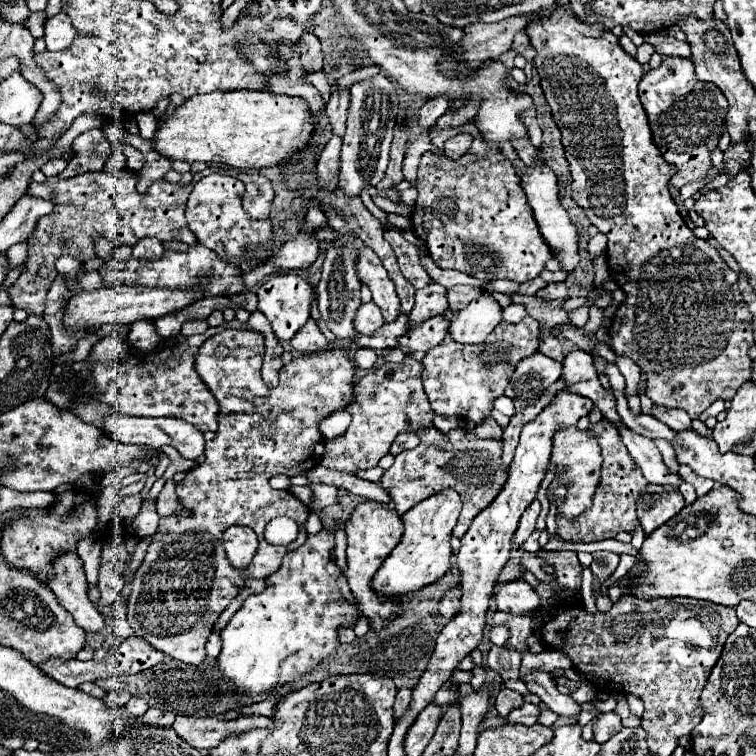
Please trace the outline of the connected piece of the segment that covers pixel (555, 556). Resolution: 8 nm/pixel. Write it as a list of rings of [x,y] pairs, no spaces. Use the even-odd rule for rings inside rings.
[[[540,551],[538,553],[546,563],[554,565],[556,581],[568,589],[578,591],[582,583],[582,567],[574,551]]]

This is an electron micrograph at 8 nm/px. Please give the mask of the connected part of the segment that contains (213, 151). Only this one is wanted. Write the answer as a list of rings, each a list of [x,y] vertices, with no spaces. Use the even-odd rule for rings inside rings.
[[[232,91],[208,93],[186,99],[174,113],[158,123],[152,149],[166,159],[224,163],[236,169],[274,167],[280,159],[312,143],[312,113],[300,97],[274,95],[268,91]]]

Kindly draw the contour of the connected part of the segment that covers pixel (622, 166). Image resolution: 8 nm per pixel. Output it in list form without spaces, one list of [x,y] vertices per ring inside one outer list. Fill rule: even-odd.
[[[558,7],[554,9],[548,17],[534,17],[528,25],[526,25],[526,35],[530,39],[530,45],[536,49],[536,57],[534,57],[534,67],[540,75],[540,85],[544,89],[544,97],[550,105],[552,117],[562,133],[562,145],[566,151],[566,159],[568,159],[568,167],[570,167],[570,177],[572,177],[572,199],[586,211],[586,217],[590,219],[590,223],[608,237],[608,249],[606,249],[606,261],[608,261],[608,269],[612,279],[620,285],[620,289],[626,293],[626,299],[618,305],[614,317],[612,317],[612,325],[610,325],[610,339],[612,339],[612,347],[616,355],[624,355],[630,357],[640,369],[646,371],[648,375],[648,385],[646,385],[646,395],[658,403],[658,405],[666,405],[668,409],[684,409],[692,419],[698,419],[716,399],[724,399],[730,401],[734,397],[734,393],[738,391],[738,387],[742,383],[746,383],[752,377],[752,361],[748,357],[748,349],[754,343],[752,337],[752,315],[738,291],[738,275],[724,263],[724,259],[718,255],[718,251],[704,239],[698,239],[692,229],[684,223],[678,205],[674,203],[674,199],[670,197],[668,191],[668,181],[670,177],[676,173],[676,167],[670,165],[668,161],[664,161],[664,157],[660,155],[658,147],[652,141],[652,129],[648,125],[648,117],[646,111],[638,99],[638,83],[644,75],[642,65],[630,57],[618,43],[618,37],[612,31],[606,31],[602,25],[586,25],[582,23],[570,9]],[[666,333],[672,333],[674,339],[666,337]]]

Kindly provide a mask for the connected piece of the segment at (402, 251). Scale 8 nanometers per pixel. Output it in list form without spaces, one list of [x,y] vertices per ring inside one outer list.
[[[398,229],[384,231],[384,239],[392,245],[396,257],[398,257],[398,265],[400,265],[402,275],[416,289],[421,289],[431,282],[424,268],[420,265],[420,261],[418,261],[418,248],[412,245],[412,243],[408,243]]]

